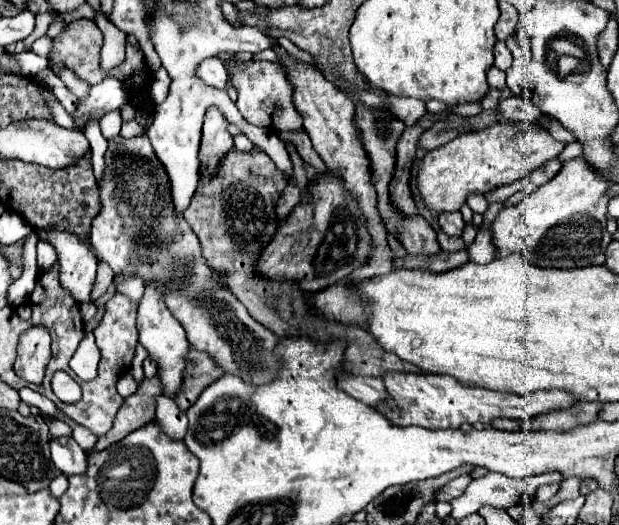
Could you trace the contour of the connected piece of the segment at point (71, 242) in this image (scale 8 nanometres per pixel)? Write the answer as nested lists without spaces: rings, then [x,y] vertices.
[[[38,232],[40,240],[48,240],[54,244],[60,262],[60,282],[76,296],[78,302],[94,302],[92,286],[96,278],[96,258],[86,248],[86,244],[78,242],[76,236],[68,232]]]

